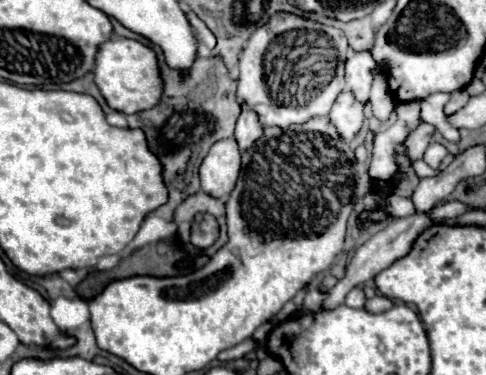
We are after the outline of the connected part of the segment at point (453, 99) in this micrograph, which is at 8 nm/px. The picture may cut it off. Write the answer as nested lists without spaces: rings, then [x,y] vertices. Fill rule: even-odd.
[[[458,90],[458,92],[454,92],[452,96],[450,96],[450,100],[448,100],[448,104],[444,106],[444,114],[448,114],[448,112],[458,112],[460,108],[464,108],[464,104],[468,102],[468,92],[466,90]]]

